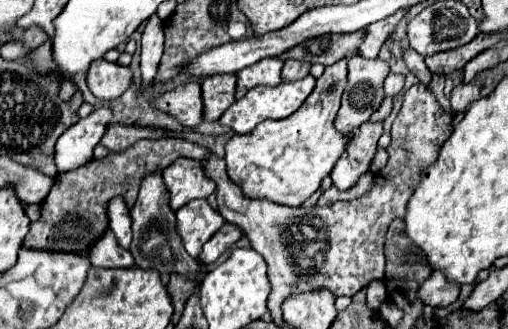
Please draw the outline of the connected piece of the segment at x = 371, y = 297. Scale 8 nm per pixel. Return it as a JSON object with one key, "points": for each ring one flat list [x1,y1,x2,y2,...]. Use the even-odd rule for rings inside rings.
{"points":[[372,281,366,289,366,305,370,311,380,311,380,305,386,301,386,289,382,281]]}

